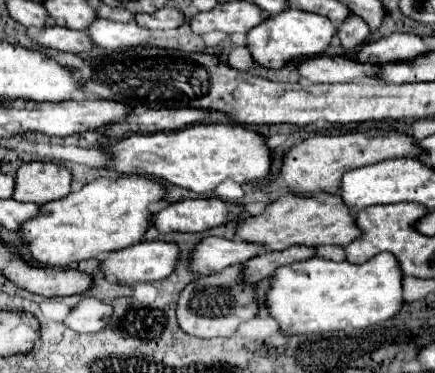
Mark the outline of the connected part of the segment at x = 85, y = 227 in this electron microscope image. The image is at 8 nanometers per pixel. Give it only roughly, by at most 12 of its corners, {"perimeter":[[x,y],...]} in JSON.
{"perimeter":[[98,178],[20,228],[64,268],[140,242],[164,186]]}

